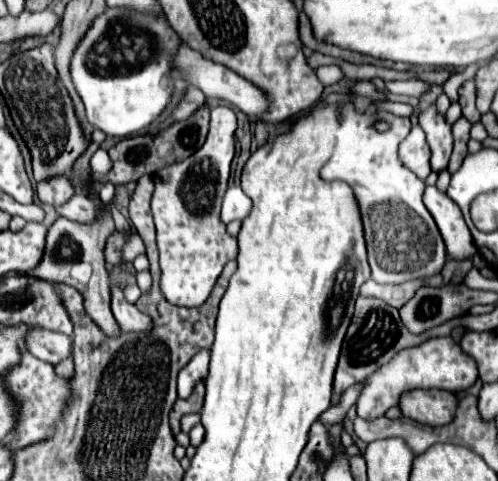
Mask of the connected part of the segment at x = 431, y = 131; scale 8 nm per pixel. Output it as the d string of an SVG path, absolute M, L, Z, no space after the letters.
M430 104L426 110L420 112L418 124L426 132L426 140L432 150L432 170L440 172L448 166L452 154L452 124L446 122L446 114L440 114L436 104Z

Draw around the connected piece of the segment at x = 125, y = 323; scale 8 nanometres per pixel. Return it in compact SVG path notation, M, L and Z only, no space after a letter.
M112 284L112 314L118 322L118 326L126 332L140 332L140 330L148 330L152 326L152 322L146 314L142 314L134 304L126 302L122 288L118 284Z

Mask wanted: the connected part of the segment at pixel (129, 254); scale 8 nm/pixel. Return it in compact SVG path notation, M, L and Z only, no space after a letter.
M132 234L130 242L124 246L124 252L122 252L122 260L124 262L132 262L140 252L144 252L144 246L142 246L142 240L138 234Z

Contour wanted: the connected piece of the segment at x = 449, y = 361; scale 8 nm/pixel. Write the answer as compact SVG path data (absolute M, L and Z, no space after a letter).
M450 336L432 338L420 346L400 350L388 364L380 366L372 376L368 376L360 388L360 396L356 400L356 412L360 418L366 420L380 418L386 414L388 408L400 404L400 396L406 390L442 388L450 392L462 392L468 390L476 382L476 378L478 378L476 362L470 356L466 356L460 350L460 346L454 344L454 340L450 340Z

